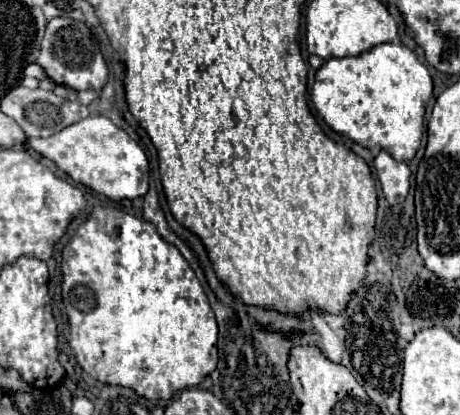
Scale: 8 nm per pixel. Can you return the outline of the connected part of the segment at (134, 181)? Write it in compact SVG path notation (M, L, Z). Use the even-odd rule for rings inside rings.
M104 115L86 117L46 139L30 139L28 145L42 157L54 161L58 169L66 171L76 183L110 199L136 199L148 191L148 159L144 151L124 129L116 127Z

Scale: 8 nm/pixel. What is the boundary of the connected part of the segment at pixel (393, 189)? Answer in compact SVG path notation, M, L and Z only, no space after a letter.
M386 151L376 155L376 173L382 185L382 193L390 205L398 205L406 199L410 189L410 169L406 163L392 159Z

